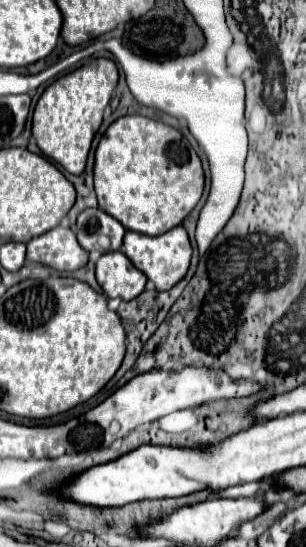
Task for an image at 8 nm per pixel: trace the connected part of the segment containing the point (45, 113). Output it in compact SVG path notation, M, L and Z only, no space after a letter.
M92 59L76 71L56 79L38 99L32 115L32 135L38 141L40 151L62 165L68 173L80 175L86 167L86 159L92 147L92 139L102 125L104 109L112 99L112 91L118 85L118 67L110 59Z

